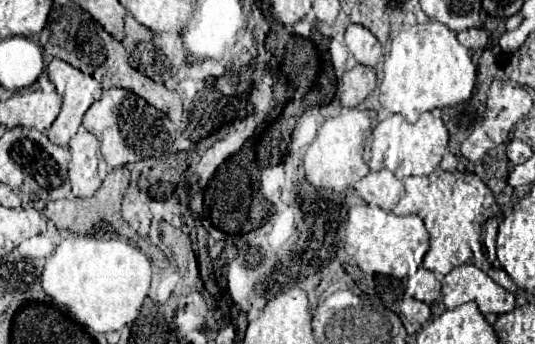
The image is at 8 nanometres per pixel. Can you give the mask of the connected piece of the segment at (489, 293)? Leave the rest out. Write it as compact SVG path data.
M458 265L442 279L442 300L447 310L466 301L476 301L486 313L508 313L514 309L514 293L494 283L476 265Z

